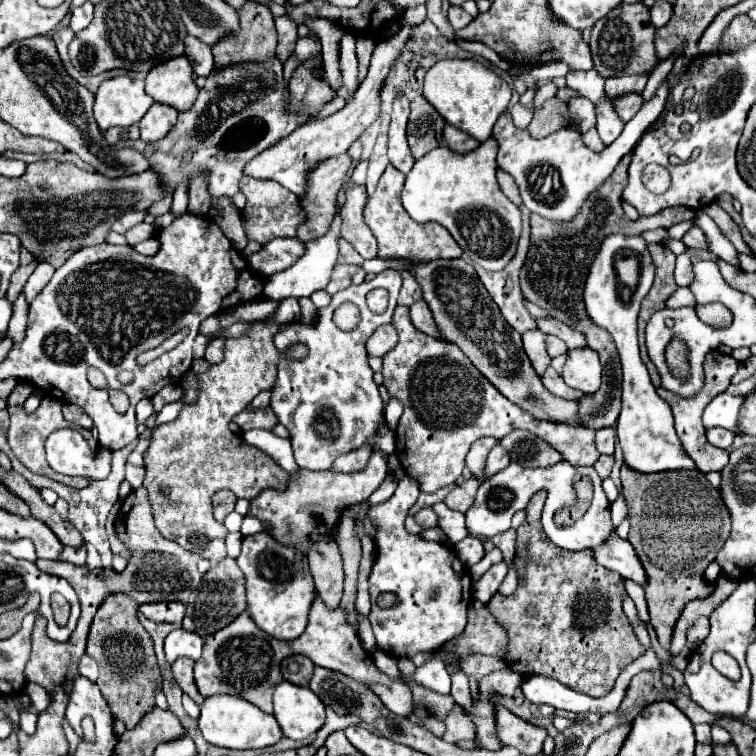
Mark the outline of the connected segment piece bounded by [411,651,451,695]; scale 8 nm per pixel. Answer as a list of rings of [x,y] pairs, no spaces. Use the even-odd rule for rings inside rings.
[[[435,651],[433,657],[425,665],[417,667],[415,673],[411,675],[411,679],[417,685],[437,691],[441,695],[449,695],[449,691],[451,691],[451,677],[447,673],[445,661],[441,659],[441,651]]]

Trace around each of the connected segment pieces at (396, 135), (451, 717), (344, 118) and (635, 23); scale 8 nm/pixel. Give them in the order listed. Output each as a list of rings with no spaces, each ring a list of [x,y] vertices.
[[[397,97],[393,103],[391,125],[389,125],[389,161],[395,169],[407,175],[415,163],[407,145],[407,117],[409,117],[409,101],[405,97]]]
[[[455,705],[451,709],[451,713],[445,717],[443,721],[447,725],[445,733],[443,733],[443,739],[447,743],[459,743],[459,741],[471,741],[475,737],[475,731],[473,731],[473,723],[471,719],[467,717],[465,709]]]
[[[403,25],[401,31],[387,39],[387,41],[379,41],[375,45],[373,57],[371,57],[371,67],[369,73],[365,77],[365,81],[359,85],[355,97],[335,115],[323,119],[323,121],[309,121],[305,125],[301,125],[299,129],[295,129],[289,137],[285,137],[283,141],[279,141],[275,147],[267,149],[265,153],[259,153],[257,157],[253,157],[253,161],[249,161],[243,169],[243,175],[253,177],[253,179],[271,179],[281,183],[285,189],[293,191],[295,195],[305,195],[305,185],[307,185],[307,173],[309,169],[313,169],[313,165],[317,165],[319,161],[327,159],[327,157],[335,157],[339,153],[345,153],[353,141],[357,141],[361,137],[361,133],[377,119],[379,113],[379,91],[381,85],[389,73],[391,63],[397,59],[399,51],[407,45],[407,37],[413,31],[413,27]]]
[[[643,3],[619,5],[607,17],[597,21],[591,31],[591,55],[595,63],[595,71],[601,77],[619,77],[619,75],[643,75],[655,69],[657,55],[653,45],[655,27],[649,19],[649,9]]]

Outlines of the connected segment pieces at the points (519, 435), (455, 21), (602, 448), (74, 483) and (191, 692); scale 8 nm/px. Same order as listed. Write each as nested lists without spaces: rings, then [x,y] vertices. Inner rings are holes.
[[[515,429],[505,439],[501,439],[501,445],[505,445],[511,461],[525,467],[549,467],[563,461],[561,453],[557,453],[553,447],[549,447],[549,443],[529,431]]]
[[[450,5],[448,19],[452,27],[457,31],[466,27],[474,18],[466,13],[461,7]]]
[[[611,427],[599,429],[597,431],[597,437],[595,437],[595,443],[597,443],[599,453],[613,455],[613,451],[615,451],[615,431]]]
[[[45,397],[41,401],[41,405],[37,407],[35,413],[25,413],[23,407],[9,407],[9,415],[11,415],[11,425],[7,429],[7,443],[13,451],[13,455],[33,473],[37,475],[43,475],[43,477],[49,477],[53,481],[59,481],[59,483],[65,483],[69,487],[75,487],[75,489],[83,489],[87,487],[91,481],[85,479],[85,477],[65,477],[61,473],[55,473],[47,461],[45,461],[45,439],[49,437],[49,433],[53,433],[55,429],[63,429],[67,427],[67,421],[61,417],[61,401],[57,399],[51,399],[51,397]]]
[[[185,657],[177,659],[173,665],[171,665],[171,671],[173,671],[173,677],[175,677],[175,683],[183,689],[183,693],[187,693],[197,705],[203,703],[203,697],[199,695],[197,687],[195,687],[195,681],[193,681],[193,663],[195,661],[189,661]]]

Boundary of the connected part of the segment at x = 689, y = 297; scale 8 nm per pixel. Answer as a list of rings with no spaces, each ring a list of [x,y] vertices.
[[[679,287],[679,289],[667,299],[667,307],[669,307],[669,309],[689,307],[689,305],[697,305],[697,301],[693,301],[693,293],[691,293],[687,287]]]

